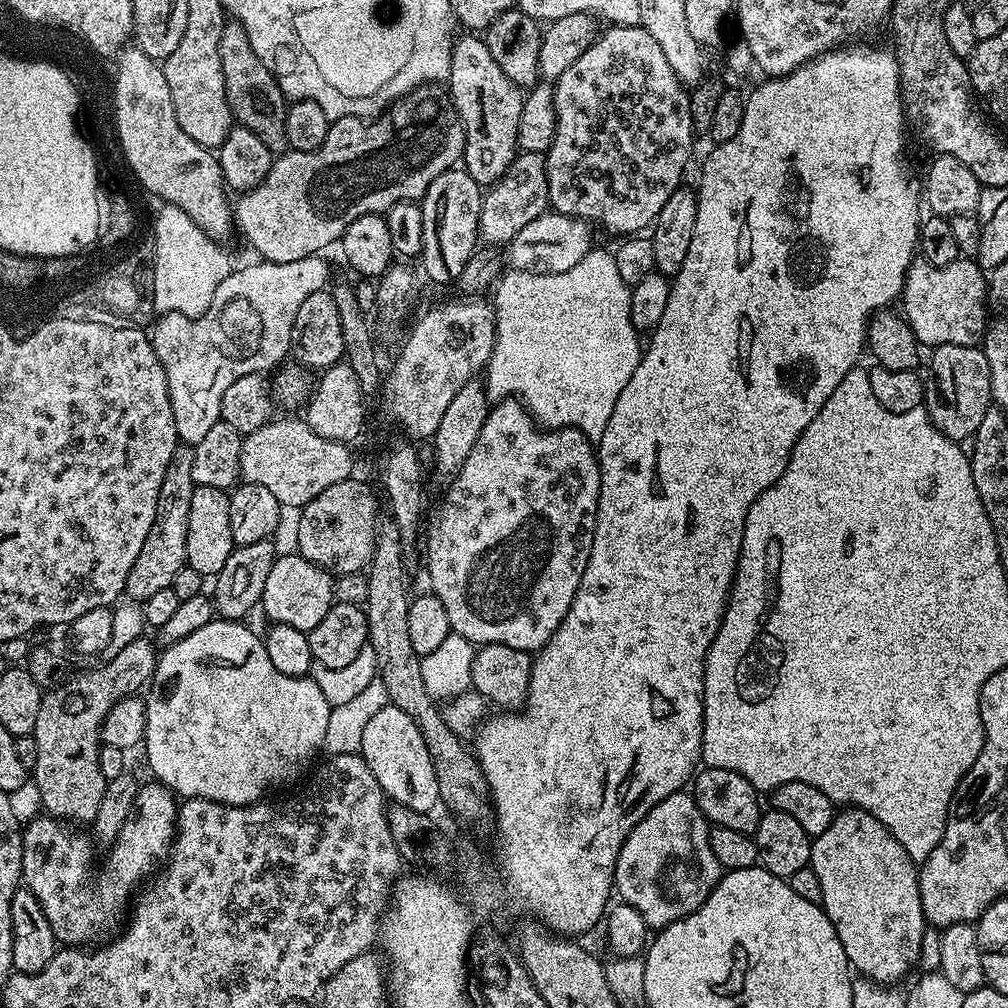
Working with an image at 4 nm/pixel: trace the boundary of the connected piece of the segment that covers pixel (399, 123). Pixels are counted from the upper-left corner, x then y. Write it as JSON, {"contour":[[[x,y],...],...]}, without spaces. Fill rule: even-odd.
{"contour":[[[420,100],[416,105],[396,102],[387,109],[385,118],[362,122],[359,116],[347,116],[331,121],[326,142],[318,150],[309,152],[285,151],[273,159],[266,178],[258,186],[239,193],[234,200],[234,228],[244,235],[244,240],[257,252],[261,261],[270,264],[298,262],[307,256],[323,253],[343,236],[346,226],[362,214],[383,214],[390,206],[407,200],[421,201],[426,190],[438,174],[453,167],[464,154],[464,129],[459,123],[436,116],[429,124],[412,124],[428,116],[428,104]]]}

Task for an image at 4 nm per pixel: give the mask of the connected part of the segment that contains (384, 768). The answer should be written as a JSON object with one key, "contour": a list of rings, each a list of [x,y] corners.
{"contour":[[[388,703],[375,714],[362,731],[359,755],[364,757],[370,774],[378,778],[378,786],[382,786],[385,797],[392,804],[426,813],[431,813],[432,807],[440,804],[434,762],[430,762],[426,742],[422,742],[422,734],[418,734],[418,726],[414,726],[414,718],[410,718],[406,710],[398,710],[398,706]]]}

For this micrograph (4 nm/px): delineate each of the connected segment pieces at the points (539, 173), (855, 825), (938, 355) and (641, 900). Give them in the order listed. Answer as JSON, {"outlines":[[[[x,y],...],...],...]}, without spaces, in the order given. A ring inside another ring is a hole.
{"outlines":[[[[520,152],[506,174],[483,193],[479,228],[481,239],[490,246],[502,246],[512,240],[527,223],[549,209],[547,157],[541,152]]],[[[851,806],[836,816],[812,842],[812,863],[822,885],[822,907],[846,950],[849,965],[861,977],[895,985],[920,956],[926,921],[917,865],[869,812]]],[[[937,344],[932,350],[932,359],[927,361],[926,368],[928,368],[928,376],[926,375],[926,383],[924,385],[924,402],[922,407],[928,411],[928,416],[932,419],[932,424],[938,429],[943,436],[949,436],[951,440],[971,440],[976,435],[978,426],[982,423],[982,418],[986,418],[988,409],[993,407],[994,401],[992,399],[992,383],[990,382],[990,366],[988,359],[984,353],[983,347],[977,346],[971,348],[970,346],[958,346],[957,344]]],[[[681,790],[662,798],[662,802],[658,802],[626,838],[618,854],[614,888],[618,896],[620,892],[619,899],[623,903],[638,910],[649,929],[659,930],[686,918],[702,906],[719,882],[722,869],[718,858],[714,858],[714,850],[710,850],[709,827],[708,820],[698,810],[695,796]]]]}

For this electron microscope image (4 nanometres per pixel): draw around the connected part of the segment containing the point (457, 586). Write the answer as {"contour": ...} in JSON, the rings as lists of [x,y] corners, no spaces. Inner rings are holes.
{"contour":[[[509,398],[496,403],[493,403],[488,410],[488,417],[482,426],[482,434],[478,438],[478,442],[474,446],[474,450],[460,471],[455,476],[451,477],[448,488],[448,493],[444,496],[444,501],[436,508],[436,517],[432,520],[432,525],[427,525],[426,536],[428,532],[428,580],[432,583],[430,588],[431,595],[436,596],[442,602],[442,606],[446,606],[446,618],[450,622],[452,632],[457,636],[466,638],[473,646],[482,644],[501,644],[502,646],[514,646],[514,650],[522,650],[529,654],[535,654],[543,648],[544,643],[554,635],[558,630],[558,626],[562,622],[562,618],[570,610],[570,606],[574,602],[574,594],[578,590],[578,582],[582,582],[582,574],[586,570],[586,562],[590,558],[590,550],[594,546],[594,530],[596,529],[596,511],[598,510],[598,502],[600,501],[600,461],[598,459],[597,449],[594,447],[593,441],[587,440],[586,437],[577,430],[577,428],[558,428],[555,430],[545,430],[543,427],[537,425],[536,421],[532,419],[532,415],[528,409],[515,398]]]}

